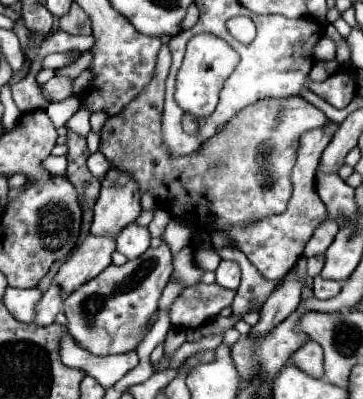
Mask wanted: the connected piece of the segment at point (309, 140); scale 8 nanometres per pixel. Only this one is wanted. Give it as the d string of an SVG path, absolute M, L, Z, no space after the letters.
M323 127L323 129L307 131L301 137L301 145L297 151L297 163L291 173L293 195L291 195L291 201L289 201L285 213L257 221L251 227L233 227L231 231L227 231L227 235L237 243L237 247L247 255L247 259L259 269L259 273L265 279L283 279L283 275L303 255L303 247L311 239L313 231L327 217L323 201L315 193L315 169L319 165L319 157L323 153L323 149L329 145L329 139L333 135L335 135L335 127Z

